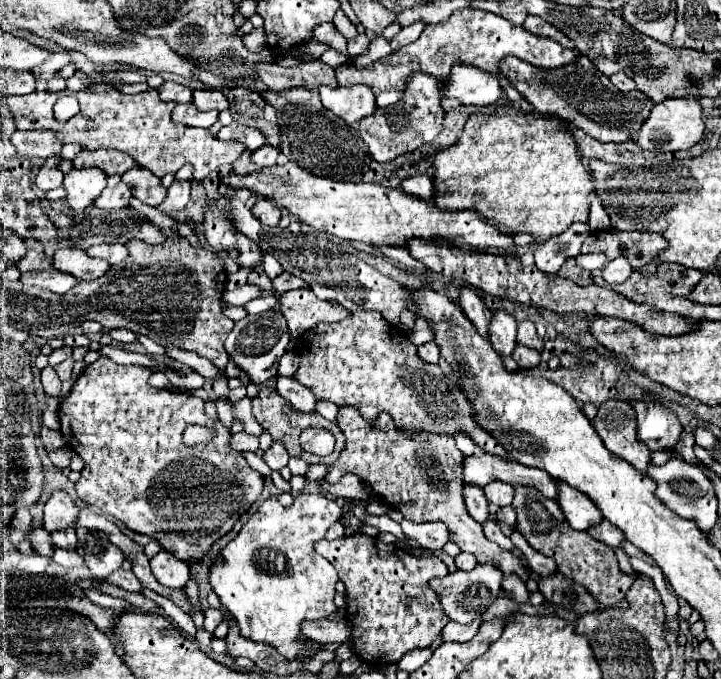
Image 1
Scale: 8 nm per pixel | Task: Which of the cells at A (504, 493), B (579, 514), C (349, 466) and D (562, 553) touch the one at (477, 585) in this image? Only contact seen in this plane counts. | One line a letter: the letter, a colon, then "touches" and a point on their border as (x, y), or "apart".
A: apart
B: apart
C: touches (494, 566)
D: apart

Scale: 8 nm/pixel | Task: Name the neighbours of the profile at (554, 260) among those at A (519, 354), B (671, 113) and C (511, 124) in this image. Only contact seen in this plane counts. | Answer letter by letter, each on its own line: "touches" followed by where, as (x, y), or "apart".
A: apart
B: apart
C: touches (560, 232)

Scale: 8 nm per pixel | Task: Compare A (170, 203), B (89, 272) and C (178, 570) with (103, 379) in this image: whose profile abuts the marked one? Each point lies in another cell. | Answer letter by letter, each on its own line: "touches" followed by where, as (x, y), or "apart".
A: apart
B: apart
C: touches (175, 556)

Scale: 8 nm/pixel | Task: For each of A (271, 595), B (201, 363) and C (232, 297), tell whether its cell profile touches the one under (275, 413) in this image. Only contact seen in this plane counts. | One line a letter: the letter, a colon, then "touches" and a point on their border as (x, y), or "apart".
A: apart
B: apart
C: apart

